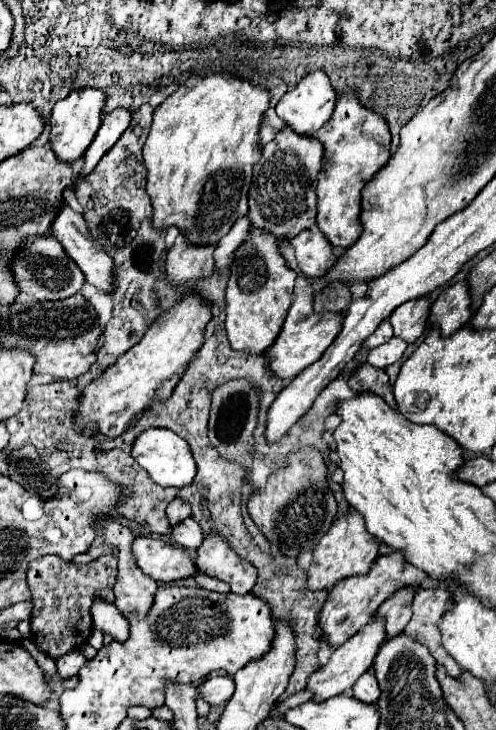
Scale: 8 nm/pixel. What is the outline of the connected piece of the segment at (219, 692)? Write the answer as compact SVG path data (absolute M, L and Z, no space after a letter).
M211 676L199 688L199 696L211 706L219 706L233 696L233 690L235 690L235 682L231 676Z

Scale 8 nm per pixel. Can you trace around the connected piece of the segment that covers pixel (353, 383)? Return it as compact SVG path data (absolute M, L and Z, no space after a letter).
M367 362L361 364L361 368L355 370L355 374L349 378L349 388L353 394L377 394L381 396L389 406L397 406L395 404L395 398L393 398L393 390L391 390L391 384L389 384L389 378L385 374L385 370L381 368L373 368L369 366Z

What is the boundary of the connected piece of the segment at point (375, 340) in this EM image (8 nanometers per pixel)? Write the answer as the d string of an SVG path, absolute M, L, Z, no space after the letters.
M383 320L381 324L379 324L379 328L361 344L361 346L365 346L365 348L377 348L377 346L381 346L381 344L385 344L389 338L393 336L393 328L391 328L391 322L389 320Z

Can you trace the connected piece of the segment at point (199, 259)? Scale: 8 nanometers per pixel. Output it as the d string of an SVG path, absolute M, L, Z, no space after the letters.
M179 234L167 252L167 280L173 284L189 282L193 286L201 276L211 276L215 266L213 250L215 246L193 246L193 242L185 242L185 236Z

